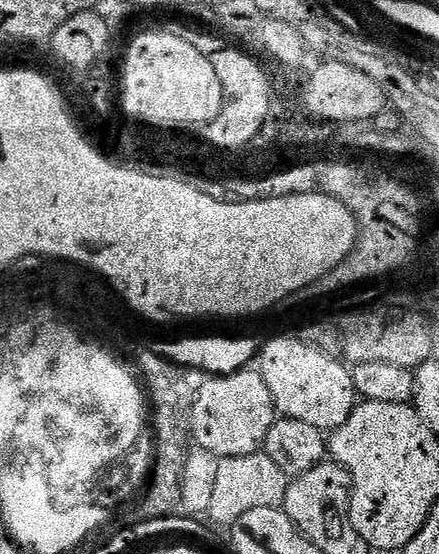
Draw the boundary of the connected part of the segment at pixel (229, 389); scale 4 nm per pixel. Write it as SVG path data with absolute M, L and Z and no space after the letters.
M246 368L236 374L221 376L218 383L206 391L205 398L197 405L198 432L195 442L218 459L249 457L258 453L267 440L275 421L273 397L256 369Z

